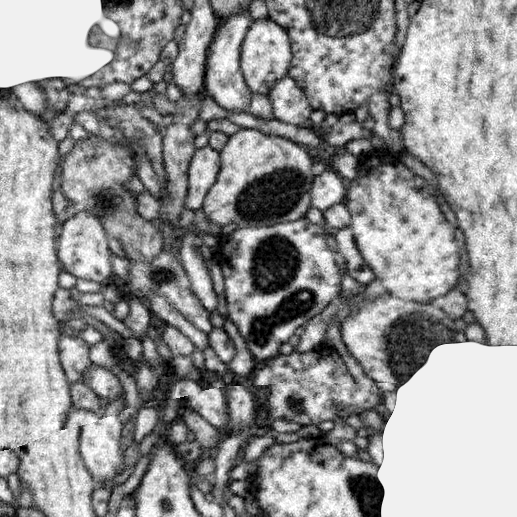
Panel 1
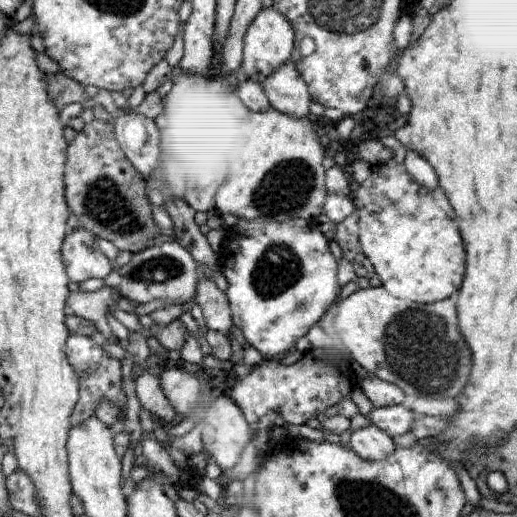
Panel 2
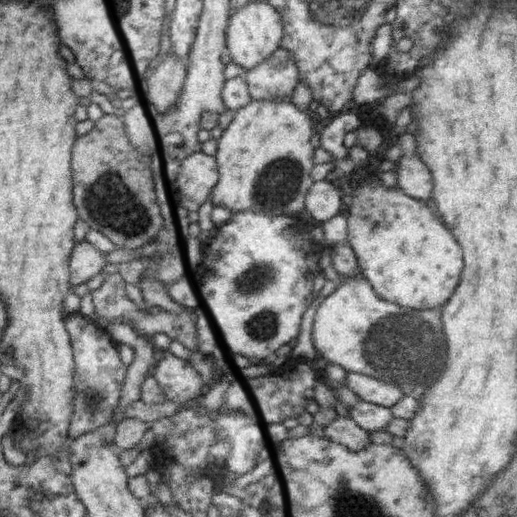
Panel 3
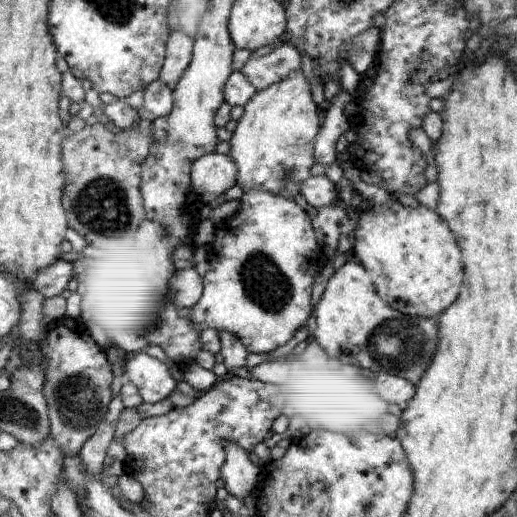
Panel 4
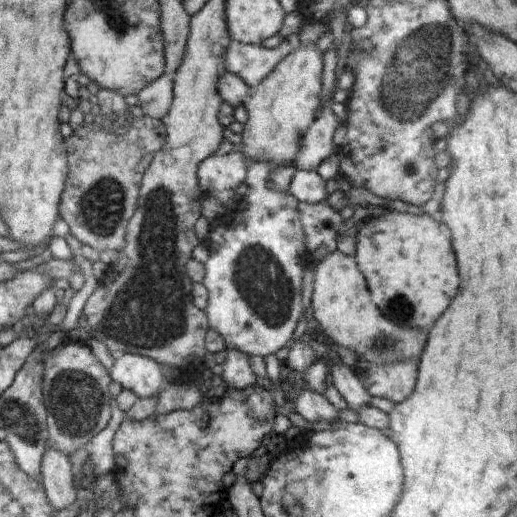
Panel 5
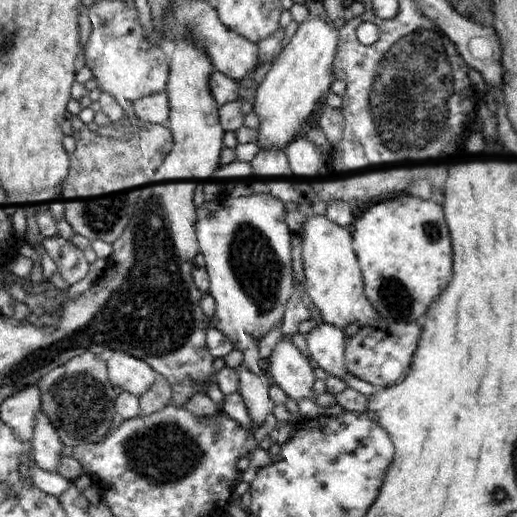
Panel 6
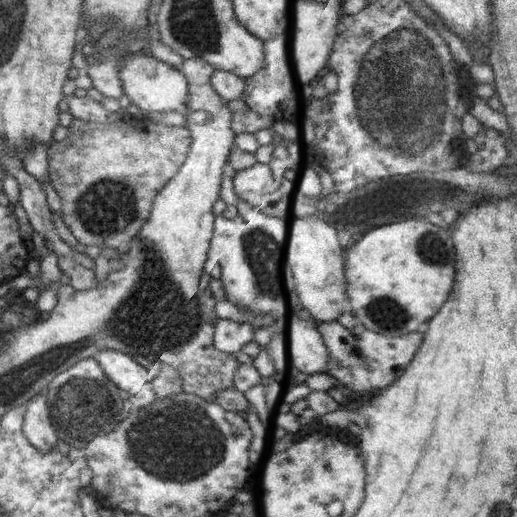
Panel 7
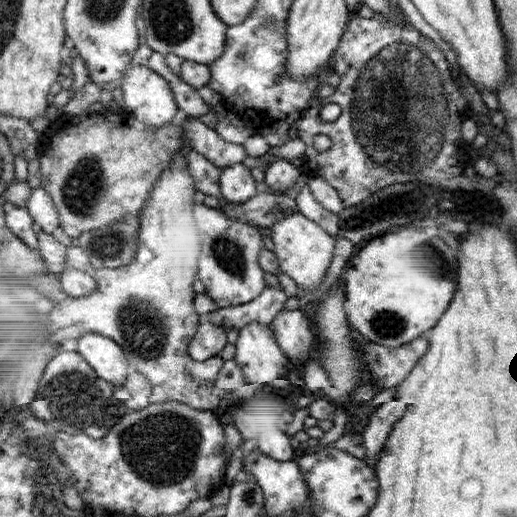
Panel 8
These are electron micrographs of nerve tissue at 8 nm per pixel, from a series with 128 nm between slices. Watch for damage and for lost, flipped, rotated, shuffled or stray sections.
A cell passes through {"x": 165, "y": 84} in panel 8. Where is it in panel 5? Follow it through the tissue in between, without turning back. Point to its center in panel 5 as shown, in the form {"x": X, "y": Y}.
{"x": 115, "y": 22}

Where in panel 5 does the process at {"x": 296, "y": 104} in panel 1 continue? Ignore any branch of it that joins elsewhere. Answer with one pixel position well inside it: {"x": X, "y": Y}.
{"x": 254, "y": 64}

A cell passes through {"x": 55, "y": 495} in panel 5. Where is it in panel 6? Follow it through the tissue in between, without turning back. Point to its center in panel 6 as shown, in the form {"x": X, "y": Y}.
{"x": 47, "y": 446}

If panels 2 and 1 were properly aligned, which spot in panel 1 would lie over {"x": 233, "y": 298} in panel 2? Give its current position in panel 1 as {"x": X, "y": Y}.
{"x": 224, "y": 299}

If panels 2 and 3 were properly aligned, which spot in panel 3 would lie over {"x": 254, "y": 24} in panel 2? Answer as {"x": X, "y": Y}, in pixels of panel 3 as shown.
{"x": 247, "y": 26}

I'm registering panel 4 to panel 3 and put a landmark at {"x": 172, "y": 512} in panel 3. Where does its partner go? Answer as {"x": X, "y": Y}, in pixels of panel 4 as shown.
{"x": 163, "y": 514}

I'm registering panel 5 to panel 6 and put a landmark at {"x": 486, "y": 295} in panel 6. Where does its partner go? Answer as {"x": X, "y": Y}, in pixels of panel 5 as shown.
{"x": 490, "y": 312}

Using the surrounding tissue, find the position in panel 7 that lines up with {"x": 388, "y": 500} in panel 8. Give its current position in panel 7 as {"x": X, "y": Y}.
{"x": 374, "y": 493}

